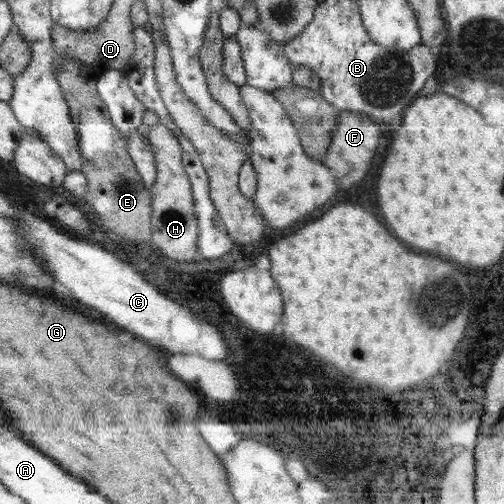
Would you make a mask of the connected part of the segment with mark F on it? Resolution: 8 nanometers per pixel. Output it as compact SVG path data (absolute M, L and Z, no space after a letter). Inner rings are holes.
M338 110L337 121L333 132L330 133L330 143L326 147L326 154L322 164L329 168L331 176L335 178L335 184L339 188L349 188L353 182L361 180L365 170L369 168L369 162L375 156L375 150L379 146L378 123L369 120L365 114L349 112L349 110Z

